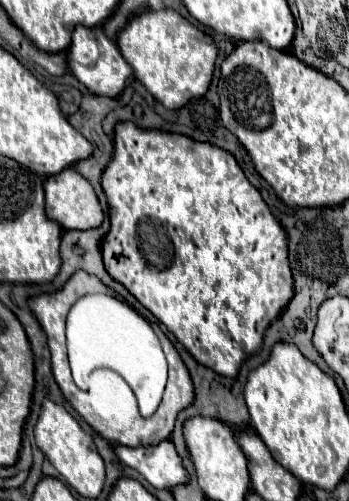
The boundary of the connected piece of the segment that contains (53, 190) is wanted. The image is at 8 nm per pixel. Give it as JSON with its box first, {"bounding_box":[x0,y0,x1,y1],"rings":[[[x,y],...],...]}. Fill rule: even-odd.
{"bounding_box":[44,168,104,230],"rings":[[[66,168],[50,176],[44,182],[44,190],[46,190],[46,214],[48,218],[56,220],[64,230],[90,230],[102,224],[104,214],[98,196],[90,186],[90,182],[84,176],[80,176],[74,168]]]}

